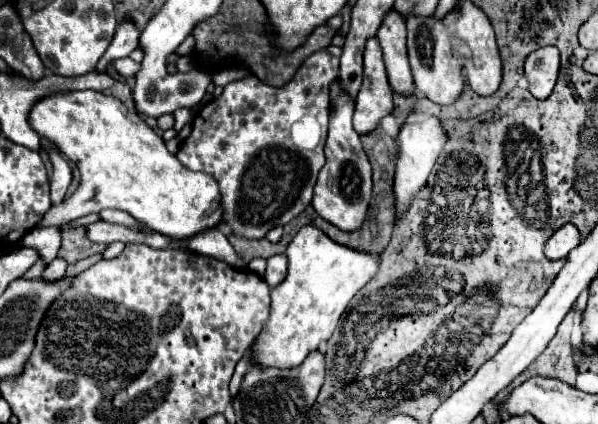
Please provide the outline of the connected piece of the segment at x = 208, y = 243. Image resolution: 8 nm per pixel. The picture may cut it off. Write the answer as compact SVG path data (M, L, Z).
M207 228L187 240L187 246L197 254L207 254L213 258L221 258L231 266L247 266L233 250L233 246L227 242L225 234L219 228Z

